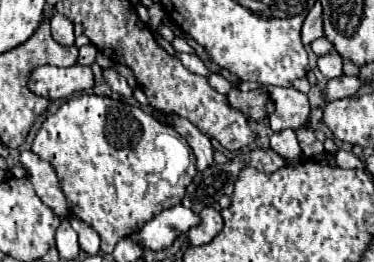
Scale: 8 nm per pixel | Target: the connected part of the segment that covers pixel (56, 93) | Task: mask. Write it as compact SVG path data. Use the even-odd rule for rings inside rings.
M45 65L37 67L29 79L29 89L37 95L51 99L65 99L71 93L87 91L95 87L95 75L91 67L73 65L67 69Z

